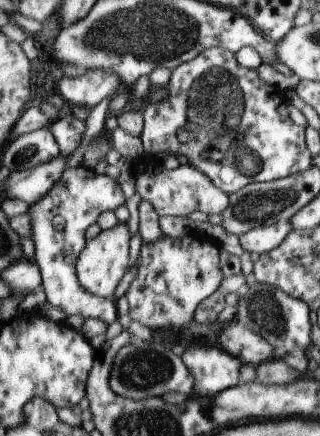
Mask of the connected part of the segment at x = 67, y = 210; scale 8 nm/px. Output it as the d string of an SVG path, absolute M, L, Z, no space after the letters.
M80 165L65 169L50 192L28 206L31 239L35 245L37 266L42 276L41 289L44 290L49 304L61 308L67 316L81 314L84 318L99 318L107 325L119 318L116 302L91 294L79 284L76 262L87 244L87 228L95 224L102 212L115 210L123 204L124 194L119 182Z

